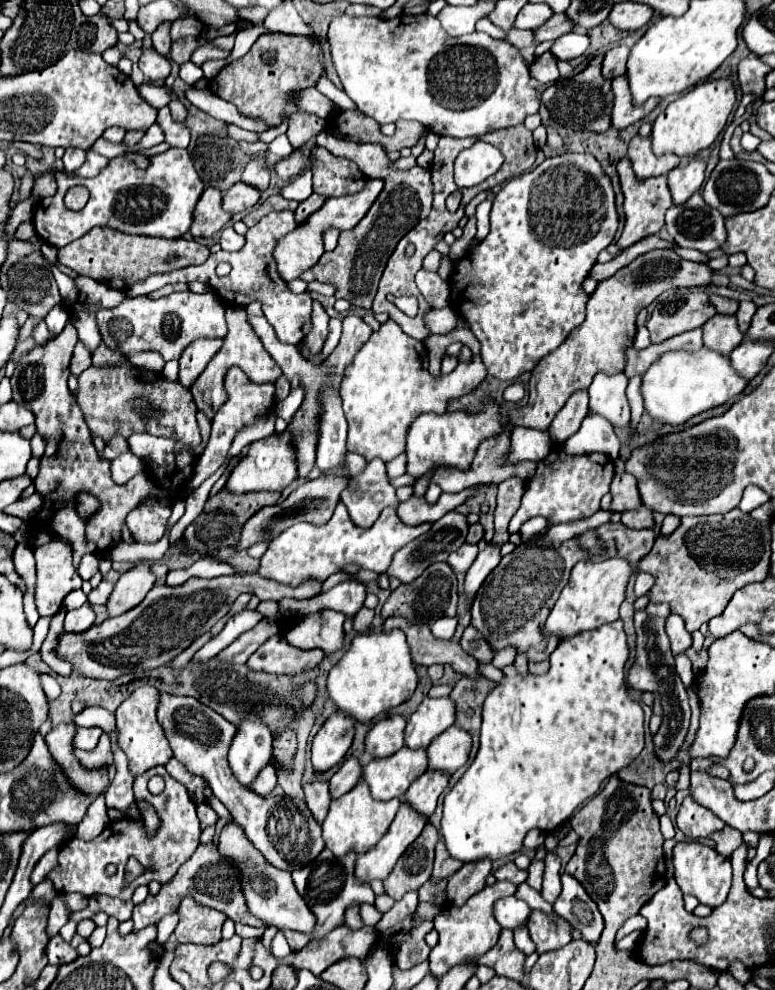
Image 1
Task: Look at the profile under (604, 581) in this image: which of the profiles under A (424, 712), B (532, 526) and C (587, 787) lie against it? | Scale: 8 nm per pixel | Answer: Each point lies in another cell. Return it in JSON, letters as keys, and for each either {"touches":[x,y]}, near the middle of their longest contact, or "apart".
{"A":"apart","B":"apart","C":{"touches":[591,628]}}

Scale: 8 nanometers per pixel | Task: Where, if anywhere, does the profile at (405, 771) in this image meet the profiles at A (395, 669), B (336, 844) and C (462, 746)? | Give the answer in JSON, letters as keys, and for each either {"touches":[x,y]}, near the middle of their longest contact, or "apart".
{"A":"apart","B":{"touches":[375,798]},"C":{"touches":[427,757]}}

